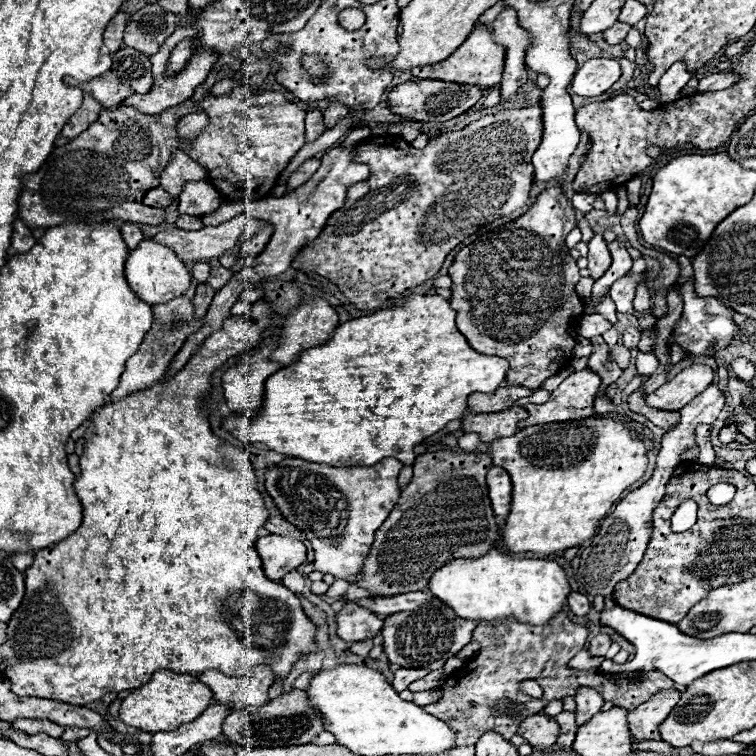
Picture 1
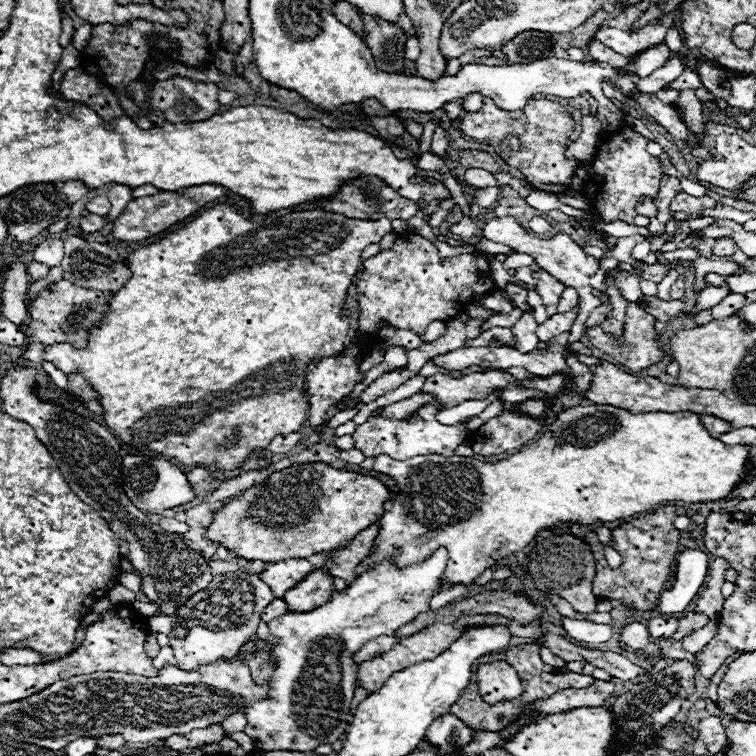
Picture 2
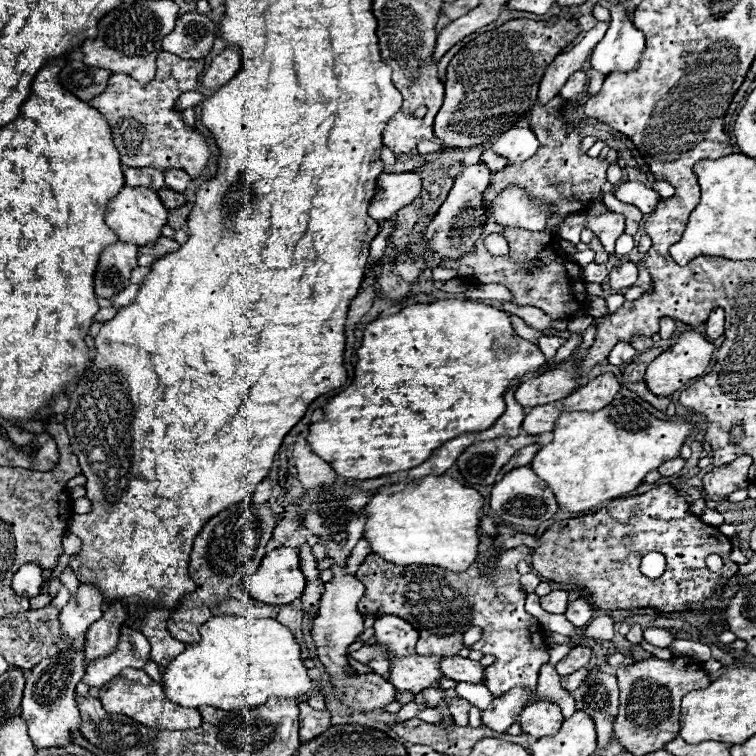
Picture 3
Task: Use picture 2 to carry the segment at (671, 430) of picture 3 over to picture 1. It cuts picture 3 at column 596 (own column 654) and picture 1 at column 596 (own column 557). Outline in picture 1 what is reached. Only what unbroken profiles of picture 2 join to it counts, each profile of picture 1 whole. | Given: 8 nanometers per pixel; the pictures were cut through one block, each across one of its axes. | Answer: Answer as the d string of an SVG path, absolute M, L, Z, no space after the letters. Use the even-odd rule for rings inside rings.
M602 416L528 426L514 436L492 442L490 456L494 466L504 468L512 478L512 502L516 506L510 508L506 524L502 526L506 550L512 554L554 554L590 540L596 534L600 520L608 514L610 506L630 484L644 476L648 462L644 442L638 440L638 436L622 422Z

